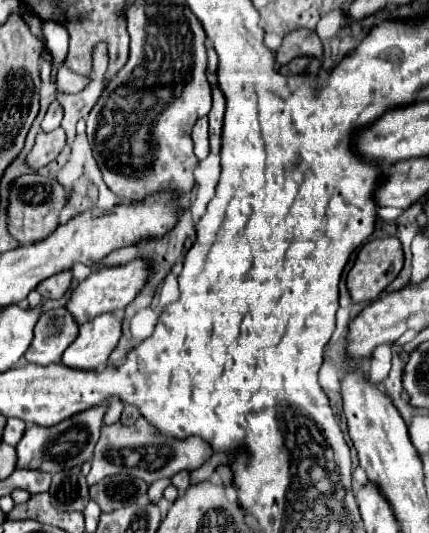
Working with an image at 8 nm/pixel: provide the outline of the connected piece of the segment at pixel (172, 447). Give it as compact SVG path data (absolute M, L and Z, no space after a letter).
M139 419L131 427L125 427L121 423L115 423L109 427L105 425L101 429L101 437L93 451L87 483L95 485L109 475L125 473L125 475L143 479L145 483L151 485L153 481L173 477L179 471L193 471L201 467L209 457L211 457L211 447L207 447L207 443L201 443L199 437L189 437L185 441L177 441L169 437L165 439L165 437L153 435L153 427L145 419Z

